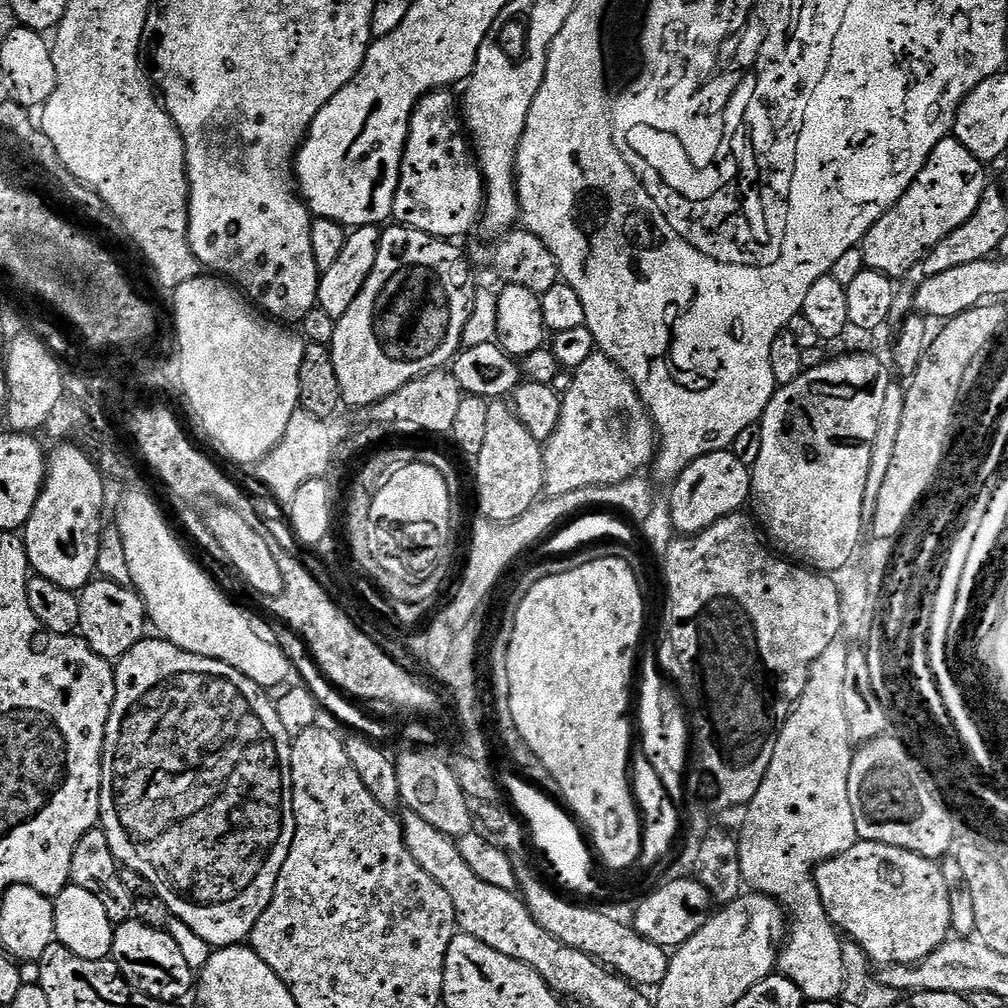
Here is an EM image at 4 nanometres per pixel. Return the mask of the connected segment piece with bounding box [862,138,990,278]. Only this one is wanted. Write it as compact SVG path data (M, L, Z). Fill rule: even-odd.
M949 138L938 142L906 194L865 234L862 241L865 265L873 272L893 278L906 275L915 264L917 267L932 247L958 230L978 210L978 202L982 202L984 191L990 186L984 168L985 161L974 158L960 140Z

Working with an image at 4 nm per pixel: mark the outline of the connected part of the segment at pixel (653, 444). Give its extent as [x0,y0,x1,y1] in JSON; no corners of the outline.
[543,351,658,496]

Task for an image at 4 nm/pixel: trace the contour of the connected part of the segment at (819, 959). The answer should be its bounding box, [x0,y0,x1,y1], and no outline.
[738,639,858,1002]

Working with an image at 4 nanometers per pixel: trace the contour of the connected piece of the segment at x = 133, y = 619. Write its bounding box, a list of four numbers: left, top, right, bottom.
[79,578,149,661]

